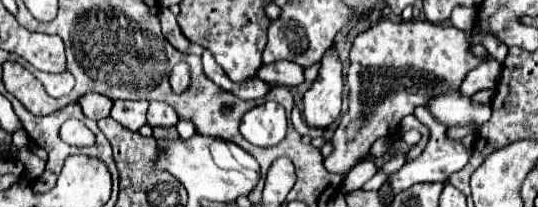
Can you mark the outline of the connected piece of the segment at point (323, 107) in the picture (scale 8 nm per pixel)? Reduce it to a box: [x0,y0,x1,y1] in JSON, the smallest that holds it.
[303,46,343,128]

